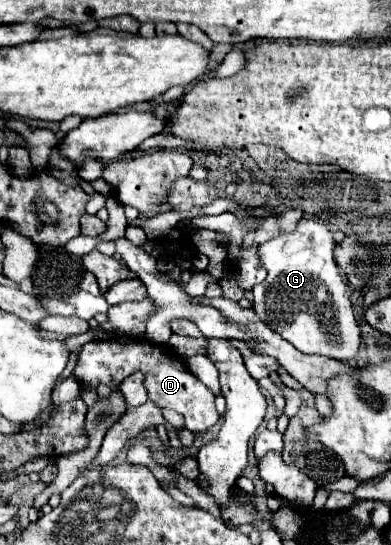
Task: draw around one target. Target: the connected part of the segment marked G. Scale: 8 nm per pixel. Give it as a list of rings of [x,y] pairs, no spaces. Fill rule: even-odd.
[[[302,218],[294,232],[260,246],[260,260],[268,270],[264,282],[252,290],[252,308],[276,334],[304,354],[352,360],[360,348],[360,328],[352,314],[348,286],[334,260],[334,238],[328,224]]]

